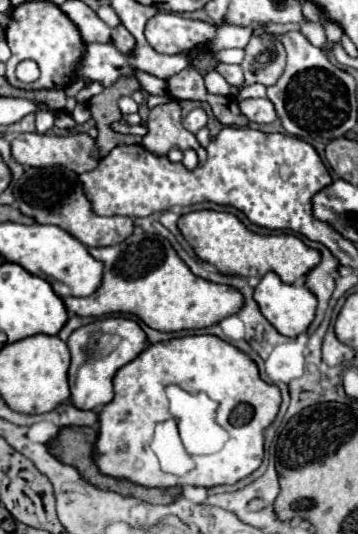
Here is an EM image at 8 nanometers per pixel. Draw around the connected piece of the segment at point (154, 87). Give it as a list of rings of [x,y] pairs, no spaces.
[[[138,72],[136,78],[140,80],[142,88],[144,88],[148,94],[160,94],[160,96],[168,94],[168,84],[166,84],[166,80],[160,80],[160,78],[150,76],[150,74],[146,74],[146,72]]]

